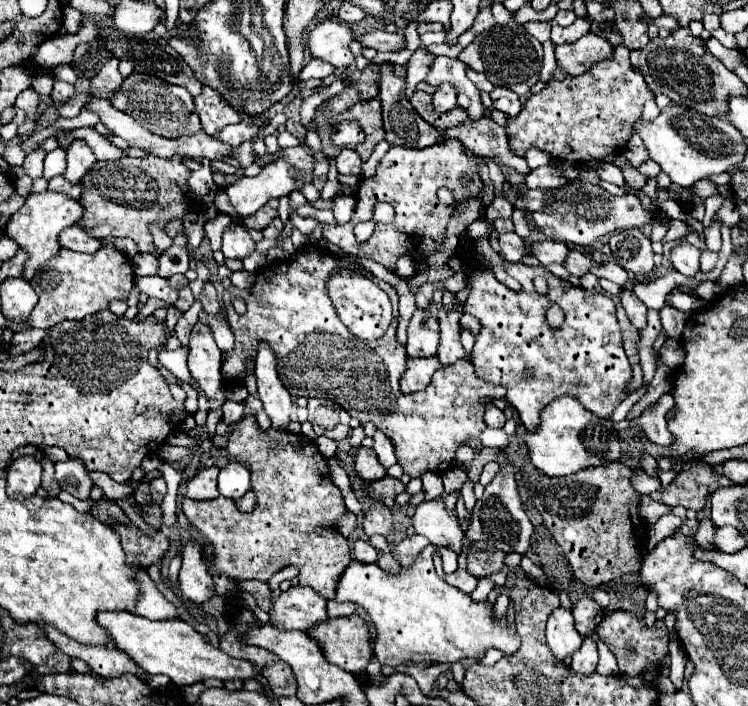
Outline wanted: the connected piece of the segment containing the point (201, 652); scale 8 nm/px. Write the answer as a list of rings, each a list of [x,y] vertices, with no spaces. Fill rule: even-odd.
[[[102,610],[96,616],[98,626],[102,626],[112,638],[114,646],[122,650],[136,666],[142,666],[146,674],[166,674],[178,686],[218,678],[218,680],[250,680],[260,676],[260,672],[246,660],[236,660],[224,654],[220,648],[204,642],[204,638],[184,620],[148,620],[134,616],[130,612]]]

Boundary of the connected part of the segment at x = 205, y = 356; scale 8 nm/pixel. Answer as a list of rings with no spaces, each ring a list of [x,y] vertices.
[[[198,322],[190,336],[188,368],[210,402],[210,410],[220,408],[226,402],[226,386],[220,376],[222,352],[216,346],[212,332],[206,324]]]

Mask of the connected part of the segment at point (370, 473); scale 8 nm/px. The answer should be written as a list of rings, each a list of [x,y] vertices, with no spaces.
[[[364,446],[354,456],[354,472],[356,472],[358,478],[362,478],[366,482],[380,480],[386,474],[386,470],[380,466],[374,450],[372,448],[364,448]]]

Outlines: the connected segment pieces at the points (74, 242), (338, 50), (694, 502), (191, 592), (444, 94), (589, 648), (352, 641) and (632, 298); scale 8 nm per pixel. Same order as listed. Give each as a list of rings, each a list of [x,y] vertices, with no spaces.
[[[70,226],[66,230],[62,230],[62,234],[58,234],[58,244],[62,248],[68,250],[76,250],[76,252],[86,252],[86,254],[94,254],[100,246],[100,240],[90,238],[82,228],[78,226]]]
[[[328,18],[308,34],[306,46],[312,58],[330,62],[334,68],[348,68],[352,64],[352,54],[348,50],[352,38],[354,32],[348,24],[342,24],[336,18]]]
[[[696,464],[688,470],[678,472],[670,486],[660,488],[650,496],[658,502],[666,502],[668,506],[684,506],[686,510],[700,512],[704,510],[710,494],[730,484],[732,484],[730,480],[716,474],[708,464]]]
[[[190,542],[182,548],[182,568],[178,582],[182,594],[196,604],[204,604],[216,596],[214,580],[206,570],[206,562],[202,560],[202,552],[196,542]]]
[[[440,86],[434,94],[434,108],[438,112],[448,112],[456,106],[456,96],[458,96],[458,90],[454,90],[452,86]]]
[[[586,638],[582,648],[574,654],[572,658],[572,670],[576,674],[582,676],[590,676],[596,672],[596,664],[598,664],[598,650],[596,650],[596,642],[592,638]]]
[[[358,614],[320,622],[306,634],[322,646],[328,662],[344,668],[346,672],[356,674],[364,670],[372,658],[372,648],[368,644],[370,632]]]
[[[622,290],[622,292],[620,292],[620,300],[622,300],[622,306],[624,306],[624,310],[626,310],[628,320],[630,320],[638,330],[644,330],[644,328],[646,328],[648,308],[636,298],[636,294],[634,294],[632,290]]]

